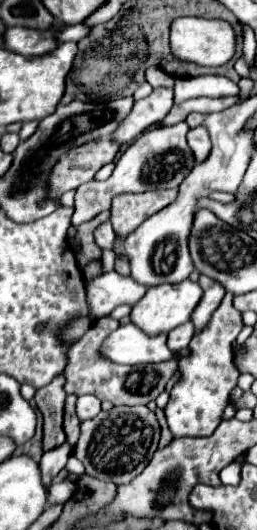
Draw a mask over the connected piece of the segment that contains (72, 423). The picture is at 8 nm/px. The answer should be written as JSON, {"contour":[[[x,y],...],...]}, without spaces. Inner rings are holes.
{"contour":[[[67,396],[67,402],[65,402],[65,422],[63,422],[63,428],[65,428],[65,434],[67,434],[67,442],[75,448],[77,444],[77,438],[79,438],[79,424],[81,420],[77,418],[75,414],[75,396]]]}

